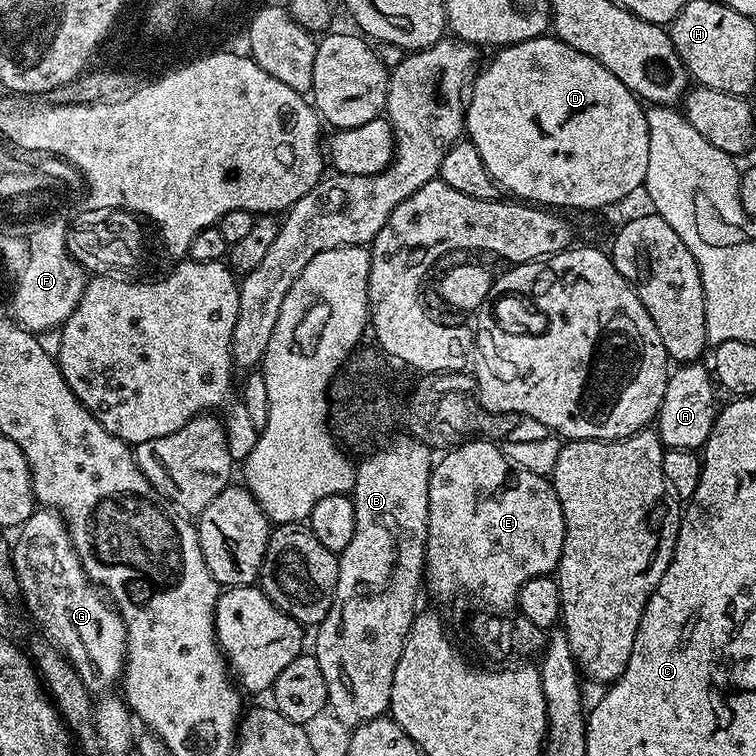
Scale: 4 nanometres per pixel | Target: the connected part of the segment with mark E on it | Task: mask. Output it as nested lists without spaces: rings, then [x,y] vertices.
[[[468,438],[463,442],[456,444],[451,450],[445,451],[444,456],[435,461],[432,477],[430,478],[430,490],[428,491],[428,541],[424,547],[424,566],[426,569],[426,588],[436,596],[448,600],[451,596],[456,596],[459,592],[469,592],[472,596],[481,596],[485,600],[485,605],[491,606],[496,610],[508,610],[508,608],[517,603],[520,598],[520,591],[530,578],[547,576],[555,573],[556,564],[560,561],[562,554],[562,542],[564,541],[564,515],[562,506],[558,502],[556,492],[553,490],[551,483],[544,480],[536,472],[531,472],[528,468],[519,468],[516,464],[511,464],[504,457],[504,452],[499,448],[499,443],[491,439]]]

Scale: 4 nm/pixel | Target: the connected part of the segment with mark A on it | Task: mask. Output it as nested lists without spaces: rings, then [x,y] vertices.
[[[700,362],[679,365],[668,377],[660,413],[654,421],[656,433],[660,435],[665,449],[700,450],[710,438],[710,430],[714,426],[718,411],[718,388],[711,371],[702,365]]]

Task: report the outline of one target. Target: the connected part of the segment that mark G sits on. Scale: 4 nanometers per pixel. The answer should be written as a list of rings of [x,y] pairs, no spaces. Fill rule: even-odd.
[[[37,510],[25,524],[20,525],[15,536],[16,544],[14,540],[11,545],[12,565],[18,574],[22,604],[28,607],[29,614],[36,619],[35,627],[60,647],[61,654],[72,663],[74,670],[78,670],[78,678],[86,682],[89,692],[104,694],[114,689],[112,687],[115,684],[117,687],[124,674],[124,655],[128,649],[126,626],[107,595],[91,583],[84,573],[82,562],[72,545],[68,525],[55,510]]]

